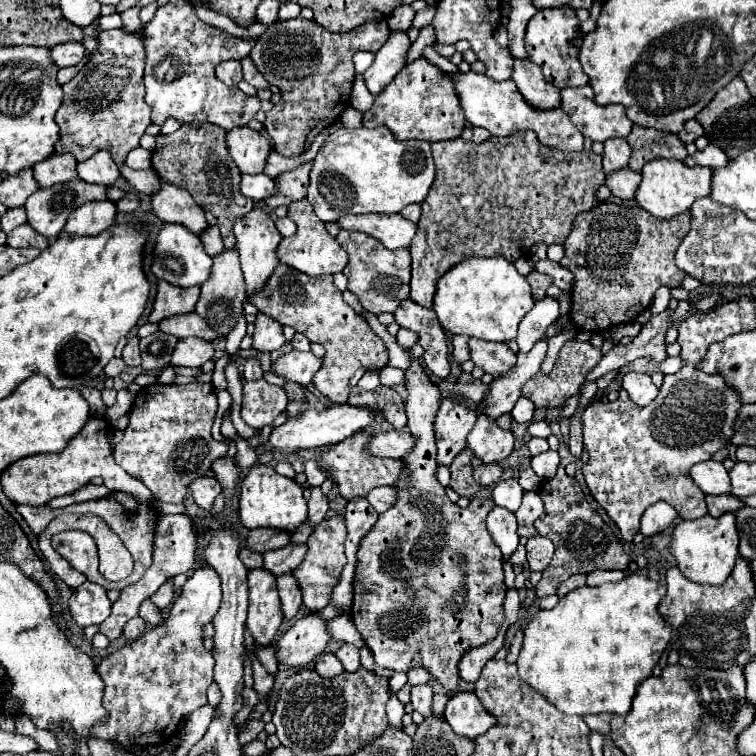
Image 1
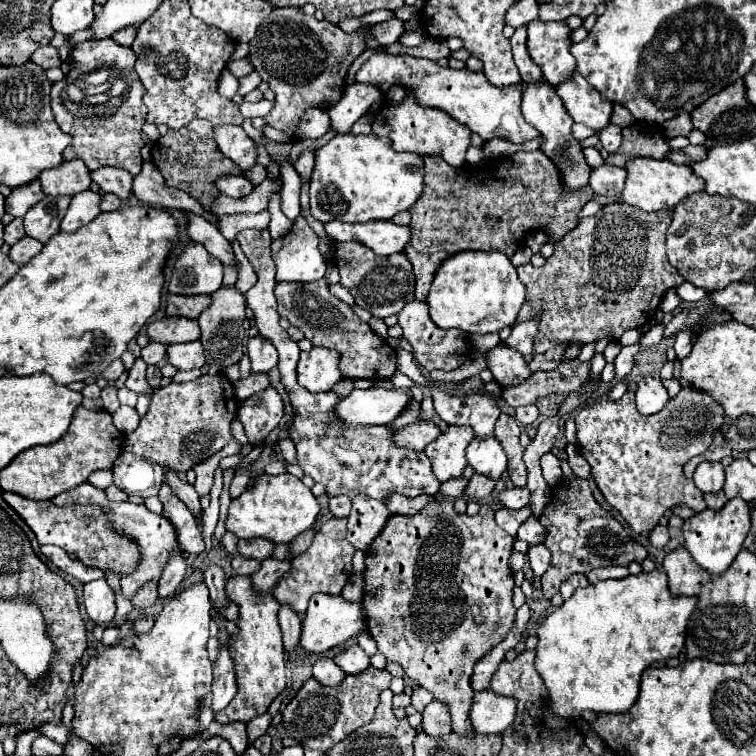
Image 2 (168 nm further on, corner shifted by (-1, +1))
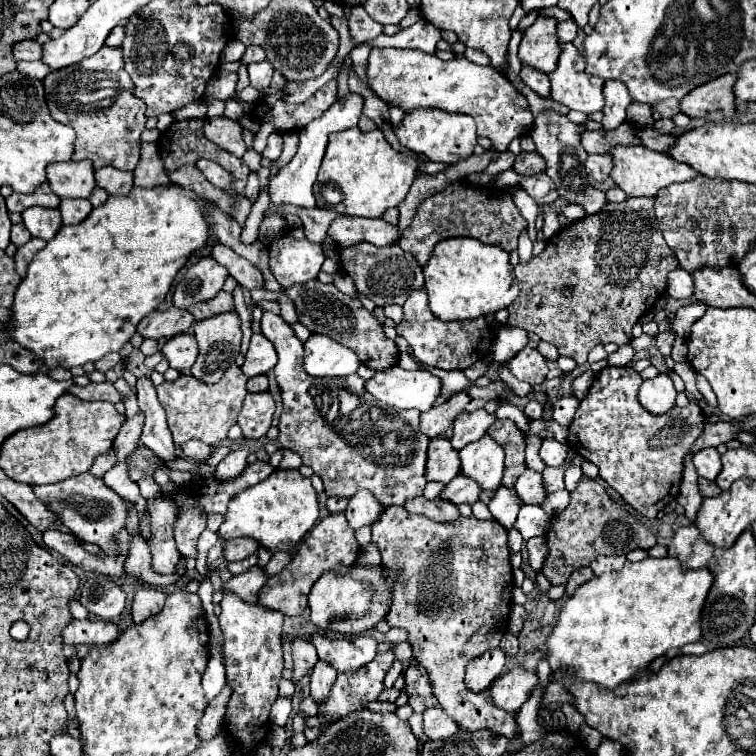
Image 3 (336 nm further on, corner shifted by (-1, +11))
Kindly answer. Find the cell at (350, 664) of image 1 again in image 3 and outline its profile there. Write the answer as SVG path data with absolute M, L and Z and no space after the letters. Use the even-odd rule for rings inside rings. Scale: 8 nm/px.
M318 633L312 637L312 643L318 651L318 657L338 671L356 671L370 663L376 657L378 645L378 641L370 635L324 637Z

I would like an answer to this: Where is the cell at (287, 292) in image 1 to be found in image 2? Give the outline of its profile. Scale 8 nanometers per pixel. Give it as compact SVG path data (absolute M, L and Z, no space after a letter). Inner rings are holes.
M320 279L314 283L278 283L276 299L280 315L286 311L286 319L296 325L312 345L336 349L340 357L340 371L348 379L390 379L396 371L396 351L384 343L368 323L360 321L350 305L340 301L328 291L328 281Z

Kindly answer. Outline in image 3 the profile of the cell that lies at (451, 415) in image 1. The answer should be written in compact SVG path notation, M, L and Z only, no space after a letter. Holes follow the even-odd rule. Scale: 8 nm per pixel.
M448 437L430 439L426 479L448 483L458 473L460 473L460 457L458 457L458 451L450 445L450 439Z

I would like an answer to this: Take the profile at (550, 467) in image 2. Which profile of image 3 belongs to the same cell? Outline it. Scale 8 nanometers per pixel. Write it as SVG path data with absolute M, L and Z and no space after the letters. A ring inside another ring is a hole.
M546 437L546 439L542 441L542 447L540 447L540 457L542 457L542 461L544 461L546 465L550 465L550 467L560 467L560 465L564 463L564 459L566 459L566 451L568 451L566 445L560 445L556 439Z

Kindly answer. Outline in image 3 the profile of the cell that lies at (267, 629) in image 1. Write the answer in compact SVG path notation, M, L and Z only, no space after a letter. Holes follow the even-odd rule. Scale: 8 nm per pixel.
M224 593L220 603L220 629L224 635L224 667L226 681L232 687L232 697L226 711L226 731L234 737L238 747L254 747L266 739L268 713L272 703L278 699L278 683L282 679L282 621L284 615L262 607L258 603L246 605L234 593Z

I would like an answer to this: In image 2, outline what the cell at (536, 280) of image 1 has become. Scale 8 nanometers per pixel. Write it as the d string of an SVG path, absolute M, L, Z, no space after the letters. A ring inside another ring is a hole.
M626 203L604 205L596 215L582 219L572 231L554 243L554 255L546 259L544 267L522 265L518 267L518 279L526 285L526 303L522 305L516 323L528 319L538 321L538 333L534 337L534 351L546 353L554 345L586 345L606 339L618 343L622 333L628 329L644 327L658 311L664 293L678 287L682 275L666 259L666 227L670 225L670 211L646 213Z

